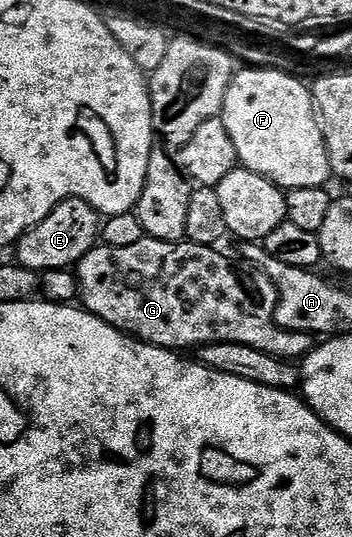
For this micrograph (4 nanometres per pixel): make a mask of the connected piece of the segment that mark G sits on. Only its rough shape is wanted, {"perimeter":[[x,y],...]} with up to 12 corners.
{"perimeter":[[98,243],[79,301],[174,351],[243,343],[286,359],[277,288],[220,248]]}

